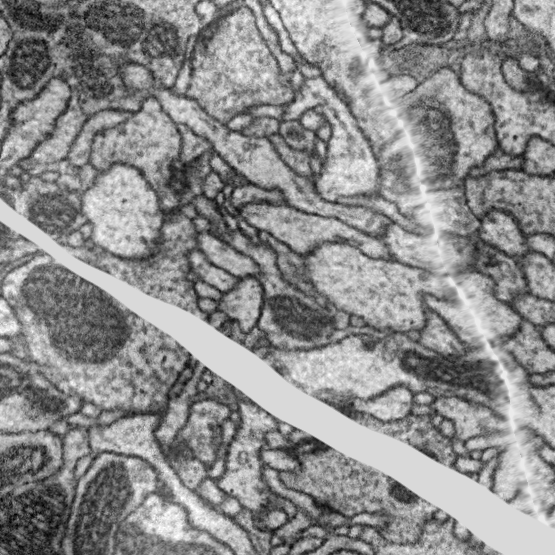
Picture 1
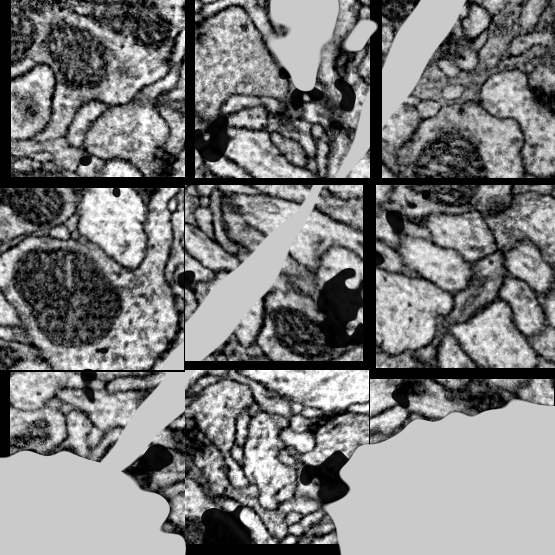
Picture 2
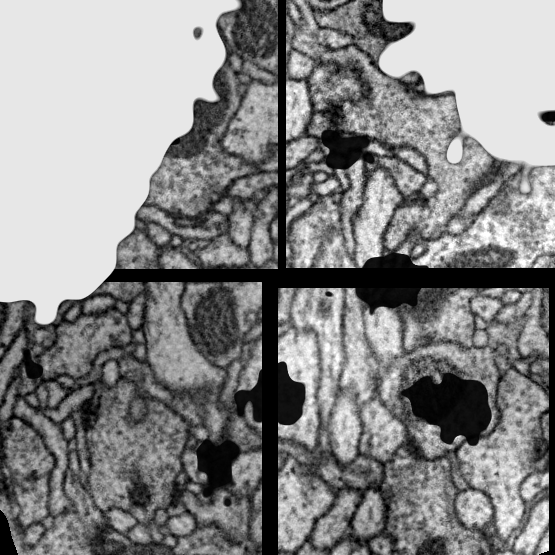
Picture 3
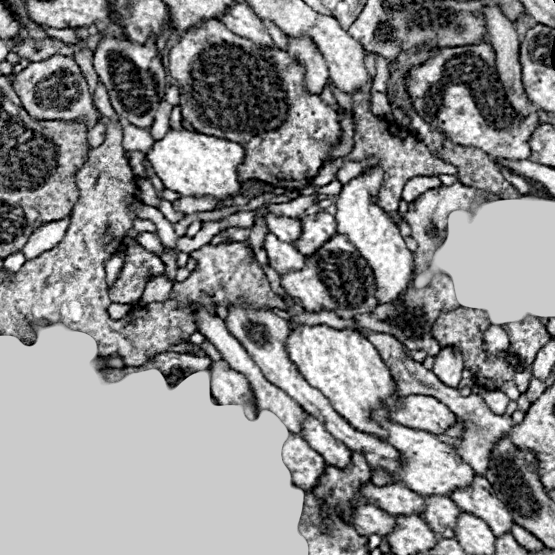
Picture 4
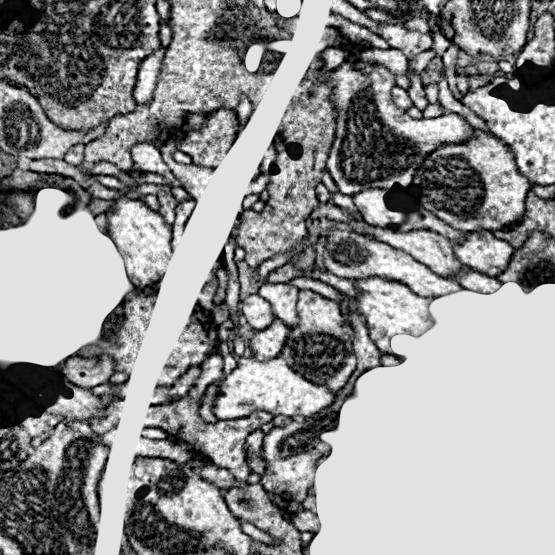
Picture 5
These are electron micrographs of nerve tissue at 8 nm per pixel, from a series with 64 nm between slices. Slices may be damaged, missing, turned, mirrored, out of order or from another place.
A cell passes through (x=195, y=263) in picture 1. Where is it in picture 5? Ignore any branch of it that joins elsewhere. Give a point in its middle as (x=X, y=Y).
(x=258, y=313)

